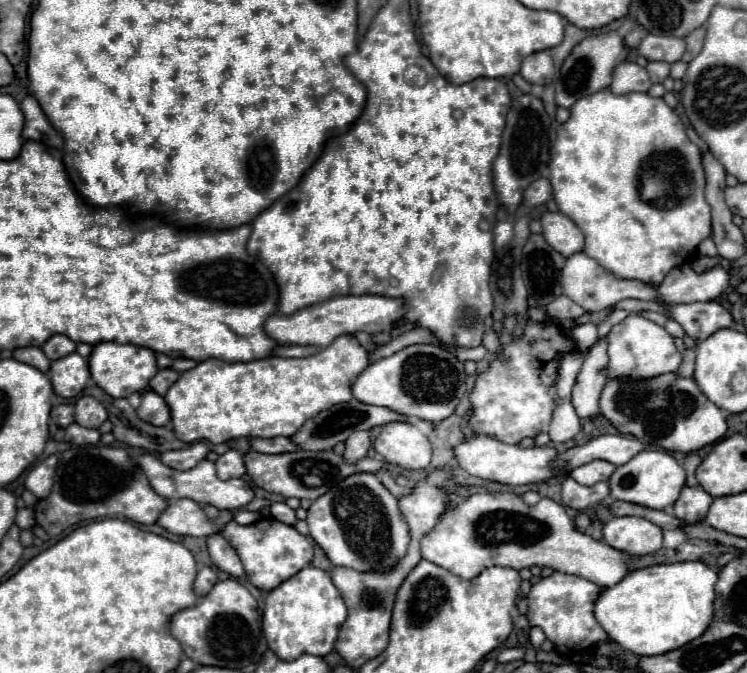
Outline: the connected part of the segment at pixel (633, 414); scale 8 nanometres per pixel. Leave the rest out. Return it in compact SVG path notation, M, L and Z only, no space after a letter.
M662 374L656 378L648 378L648 380L608 378L600 396L600 412L612 422L612 426L618 432L642 438L644 442L650 442L654 448L678 450L684 454L700 450L708 444L714 444L726 434L726 414L700 392L700 388L696 386L692 378L682 378L682 376L674 378L674 374L672 374L672 380L670 380L670 374Z

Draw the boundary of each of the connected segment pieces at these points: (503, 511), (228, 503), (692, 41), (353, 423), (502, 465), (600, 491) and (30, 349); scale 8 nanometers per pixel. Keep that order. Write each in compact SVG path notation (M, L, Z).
M478 492L478 494L472 494L464 504L450 506L442 514L438 526L430 534L426 534L426 538L422 538L422 556L466 580L476 578L488 566L510 566L516 570L530 568L530 566L550 566L558 572L582 576L598 584L600 588L618 584L632 570L630 564L634 560L630 554L620 552L608 546L606 542L594 540L588 534L580 532L572 524L566 508L560 502L552 498L542 498L538 504L528 506L518 494L512 494L512 492Z
M142 454L138 458L138 466L142 466L142 470L146 470L146 476L150 478L152 488L168 500L190 498L190 500L200 502L200 504L212 504L218 510L224 510L224 508L226 510L240 510L254 498L254 490L250 488L250 484L246 480L242 480L242 478L226 480L226 482L220 480L216 476L216 466L210 460L202 460L202 462L198 462L198 466L180 472L180 470L172 470L170 466L162 464L160 458L156 458L154 454Z
M704 26L696 28L694 32L690 32L690 34L686 36L686 52L684 52L684 56L682 56L684 62L690 62L692 58L696 58L696 56L700 54L700 50L702 50L702 42L704 42L704 36L706 36Z
M350 400L346 404L340 406L332 406L330 410L320 412L318 416L310 418L294 436L290 436L290 440L300 448L300 450L330 450L334 448L338 442L344 442L354 430L370 430L374 426L382 426L386 422L396 422L396 420L408 420L388 408L382 406L370 406L364 404L360 400Z
M476 436L472 440L464 440L460 446L454 448L458 464L470 472L472 476L500 482L500 484L534 484L544 482L550 478L564 478L566 474L560 468L550 466L558 458L558 450L554 446L530 446L522 448L520 444L504 444L490 436Z
M564 478L562 482L562 504L576 508L576 510L586 510L592 504L598 504L602 500L610 498L610 486L608 482L598 482L594 486L582 486L574 478Z
M26 346L26 348L14 350L14 358L16 358L18 362L26 362L26 364L30 364L30 366L42 370L42 372L48 372L48 368L50 368L50 360L48 360L48 358L44 356L44 352L42 352L40 348L36 348L36 346Z

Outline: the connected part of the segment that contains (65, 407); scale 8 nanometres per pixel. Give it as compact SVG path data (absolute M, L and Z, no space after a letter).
M58 404L58 406L52 408L50 418L52 418L52 422L56 422L58 426L66 428L68 424L74 422L74 406L72 406L72 404Z

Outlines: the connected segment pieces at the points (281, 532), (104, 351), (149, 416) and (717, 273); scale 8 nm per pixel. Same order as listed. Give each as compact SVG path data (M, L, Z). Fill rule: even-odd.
M260 518L258 522L254 522L250 526L240 526L232 520L230 524L224 526L224 530L220 534L236 548L240 562L246 570L248 582L266 592L274 590L286 578L300 572L304 566L310 564L310 560L314 556L314 546L306 536L302 536L294 526L282 524L274 518Z
M118 342L96 344L88 358L88 364L94 382L112 398L128 398L134 392L144 392L148 388L150 378L154 378L154 374L158 372L156 354L150 348L134 344L118 344Z
M148 390L142 394L142 404L138 408L138 416L144 422L150 422L154 426L170 424L170 408L168 408L164 396L156 394L154 390Z
M678 266L670 270L664 282L658 286L658 296L666 302L698 302L716 300L730 286L730 272L724 266L714 266L702 274L694 272L690 266Z

